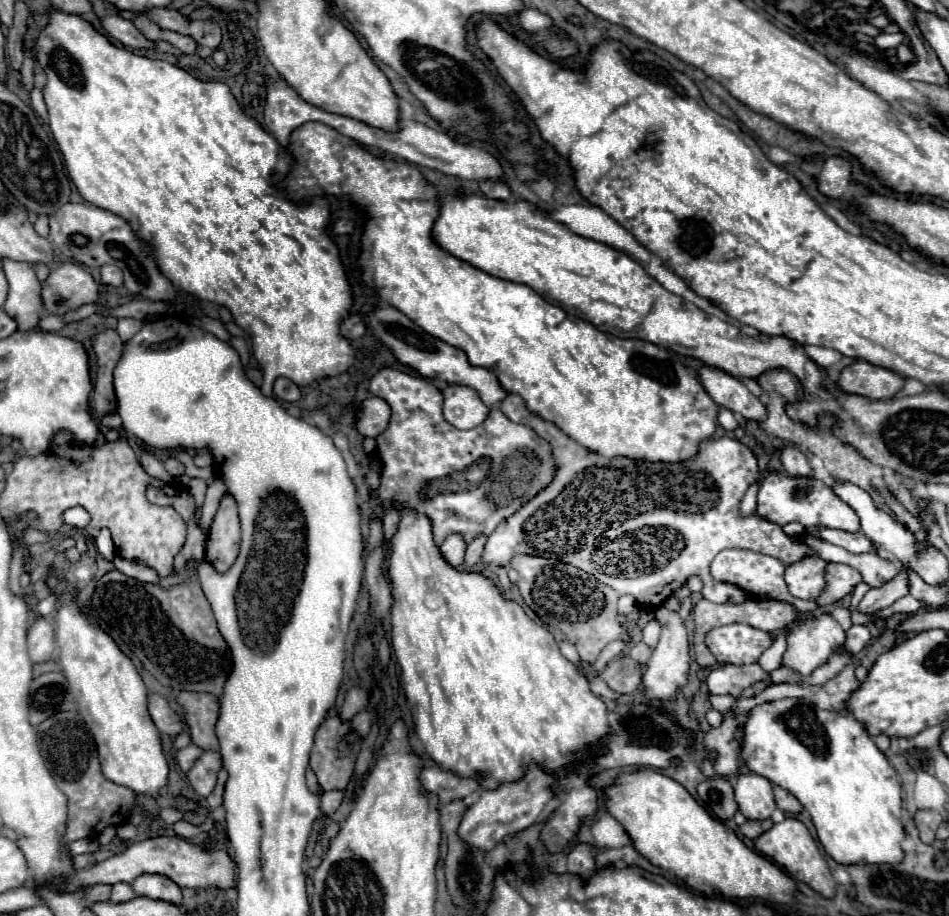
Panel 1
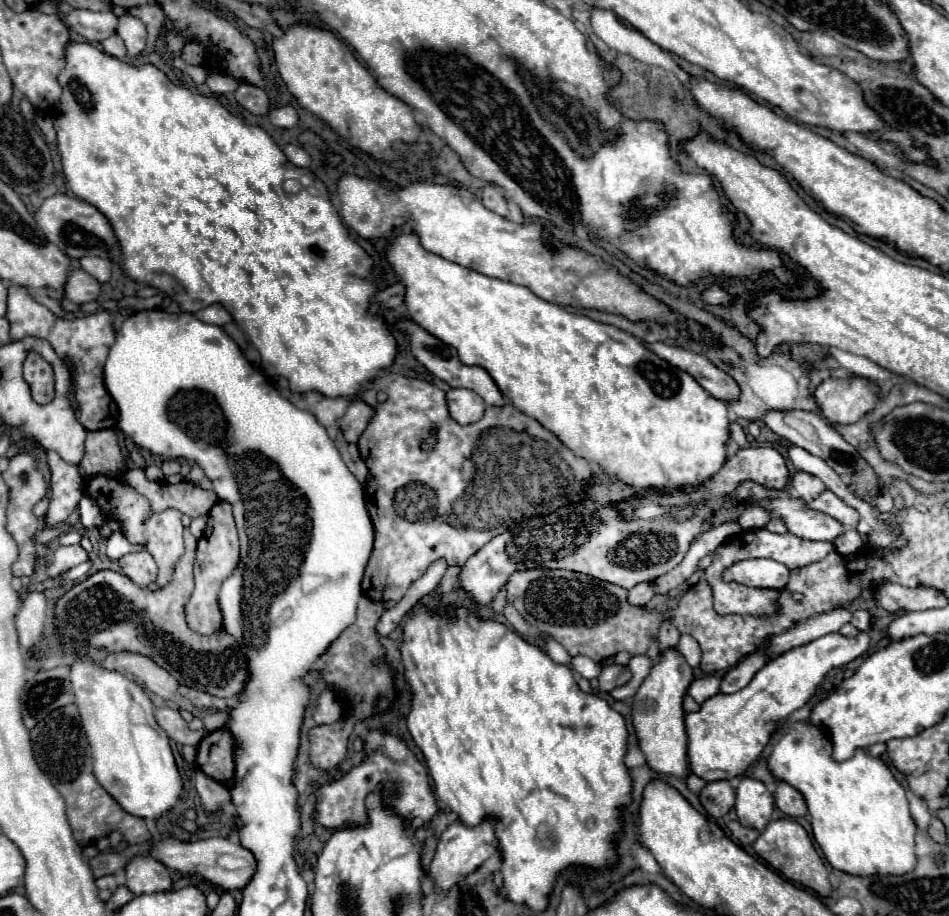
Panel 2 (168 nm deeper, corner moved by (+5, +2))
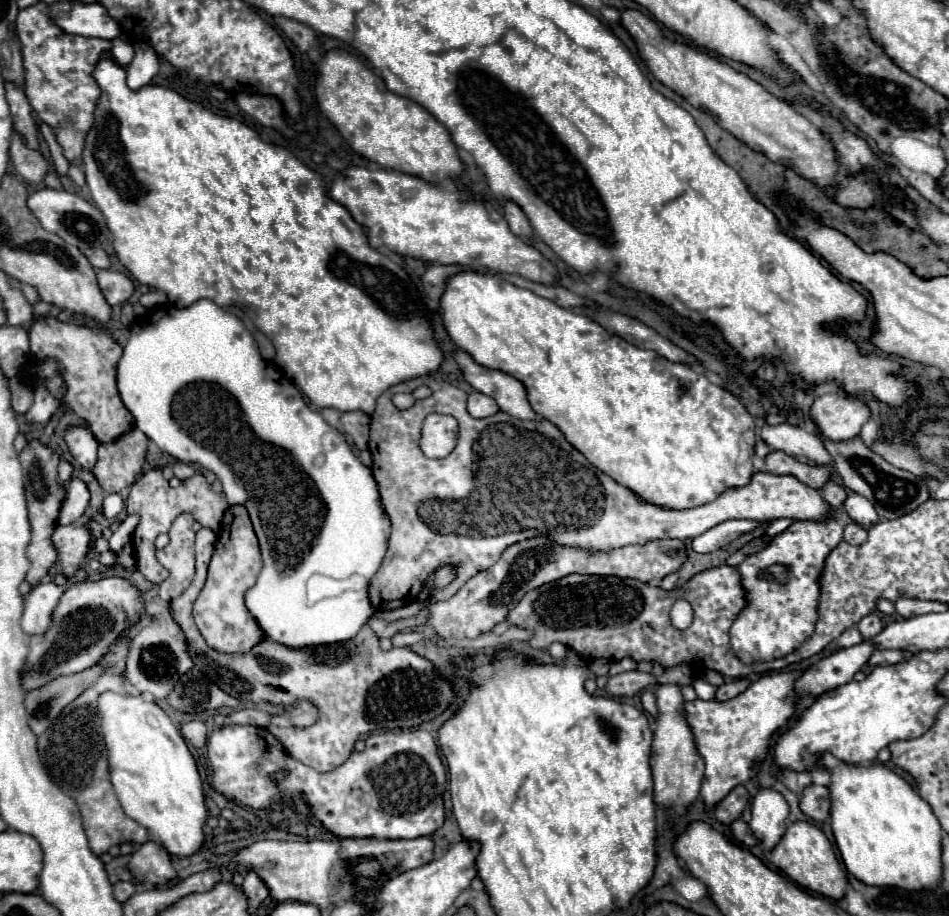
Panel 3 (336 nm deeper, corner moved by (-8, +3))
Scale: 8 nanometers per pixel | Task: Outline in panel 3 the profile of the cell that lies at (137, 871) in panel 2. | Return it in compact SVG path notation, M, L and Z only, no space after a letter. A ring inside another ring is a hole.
M153 841L139 845L139 849L131 855L129 871L137 881L151 885L167 885L177 877L171 865L171 857Z

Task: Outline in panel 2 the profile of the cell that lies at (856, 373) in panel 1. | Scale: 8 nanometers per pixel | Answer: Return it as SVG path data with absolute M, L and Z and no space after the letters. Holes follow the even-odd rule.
M826 378L814 392L820 416L828 422L852 424L874 408L880 388L868 378Z

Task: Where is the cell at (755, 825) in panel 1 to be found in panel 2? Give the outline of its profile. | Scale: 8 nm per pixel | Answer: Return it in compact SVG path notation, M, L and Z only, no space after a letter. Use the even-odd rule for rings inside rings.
M728 822L728 828L730 828L730 832L732 832L732 836L742 844L742 846L750 846L750 844L754 844L754 840L758 838L758 830L754 830L754 828L746 828L746 826L742 826L740 822Z

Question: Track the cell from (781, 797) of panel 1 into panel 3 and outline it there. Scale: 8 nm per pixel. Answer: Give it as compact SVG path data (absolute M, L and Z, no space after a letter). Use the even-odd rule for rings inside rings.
M811 785L803 791L801 795L801 811L809 815L813 821L821 823L829 817L831 813L831 799L829 799L829 789L823 785ZM825 797L827 797L827 811L825 811Z

